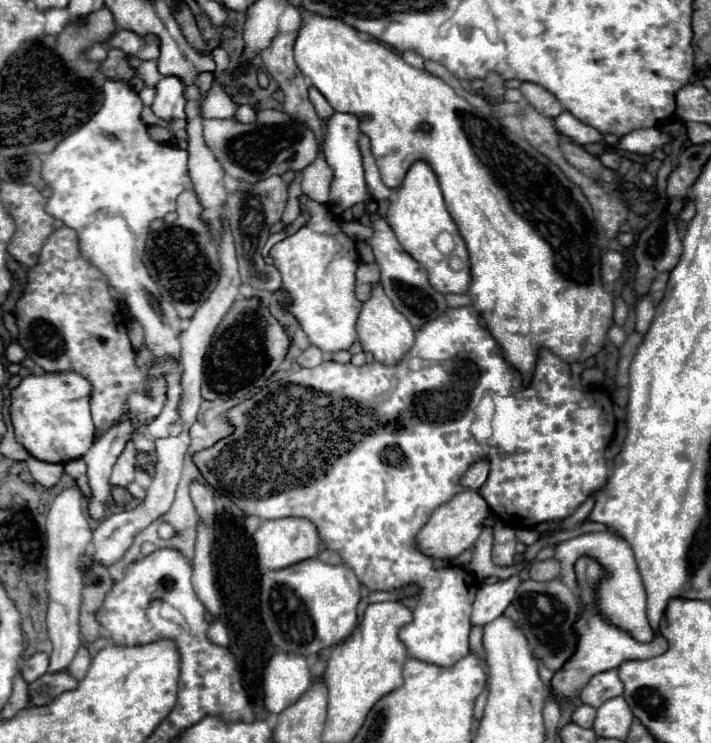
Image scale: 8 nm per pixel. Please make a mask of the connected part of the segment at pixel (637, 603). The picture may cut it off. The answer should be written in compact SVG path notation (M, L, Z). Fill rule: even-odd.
M593 532L593 534L581 534L577 536L575 540L567 540L567 542L561 542L555 550L555 556L559 558L559 562L563 564L563 572L561 572L561 580L569 586L569 588L577 588L577 582L575 582L575 572L573 572L573 562L583 556L583 554L591 554L595 556L607 570L607 578L601 580L599 584L599 592L597 592L597 606L599 610L611 620L615 622L619 628L625 628L633 634L635 640L639 642L649 642L653 638L653 630L647 622L647 616L645 616L645 588L643 588L643 582L639 578L639 570L637 570L637 564L635 564L635 558L633 558L633 550L631 546L619 538L617 534L613 532Z

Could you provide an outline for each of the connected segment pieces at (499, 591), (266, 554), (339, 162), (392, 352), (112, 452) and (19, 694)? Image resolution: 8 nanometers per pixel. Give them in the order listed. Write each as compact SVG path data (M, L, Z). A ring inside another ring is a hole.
M519 574L507 580L497 580L495 584L481 584L473 602L471 624L485 626L487 622L501 616L505 608L511 604L511 600L515 598L519 584L521 584Z
M277 518L277 520L265 520L259 530L253 534L255 550L261 562L261 568L285 568L295 562L315 558L319 554L319 534L311 520L305 518Z
M335 112L327 122L327 130L325 130L325 138L323 138L323 152L325 152L327 164L333 168L333 176L335 176L333 184L331 184L331 198L329 198L329 206L335 214L343 214L343 210L351 208L355 202L369 202L371 200L371 196L365 188L361 152L357 146L359 134L361 134L359 122L353 114Z
M381 284L373 286L371 298L361 308L361 314L357 320L357 334L359 334L361 348L365 352L371 352L377 362L389 364L389 366L397 364L409 352L409 348L413 346L413 340L415 340L413 326L409 324L409 320L405 320L405 316L401 316L401 312L397 312L393 308L393 302L385 296Z
M123 416L113 428L109 428L99 440L95 440L89 452L83 456L91 488L91 496L87 498L89 502L87 512L93 522L105 518L105 510L111 502L111 488L109 488L111 468L129 438L131 438L131 422L127 416Z
M17 674L15 682L13 682L13 694L11 694L9 702L5 704L5 708L3 708L3 712L1 712L1 718L3 718L3 720L13 718L13 716L15 716L19 710L23 710L27 704L29 704L29 702L27 702L27 682L23 680L21 674Z

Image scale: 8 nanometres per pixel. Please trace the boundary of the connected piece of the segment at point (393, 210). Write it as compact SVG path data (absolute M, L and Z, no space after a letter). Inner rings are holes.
M415 162L409 168L401 188L397 190L397 200L389 204L387 222L393 228L399 244L405 248L405 252L409 252L421 266L427 268L429 282L433 284L433 288L437 288L441 294L465 294L469 290L471 274L469 274L467 248L465 248L463 238L457 232L453 218L449 216L447 208L445 208L439 182L427 162ZM441 232L449 232L455 240L455 248L447 256L441 254L435 246L435 238ZM451 258L459 258L463 264L451 264Z

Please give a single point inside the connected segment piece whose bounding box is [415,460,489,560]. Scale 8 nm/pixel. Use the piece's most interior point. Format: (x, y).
(454, 527)

